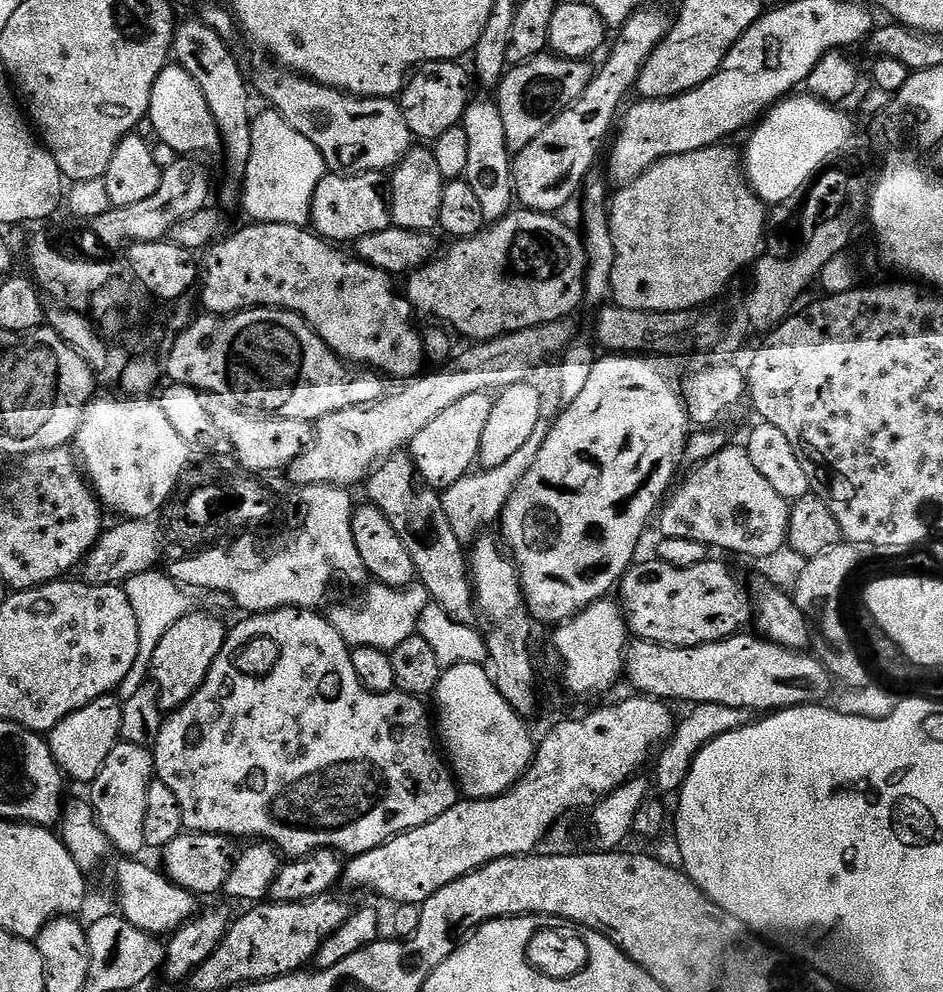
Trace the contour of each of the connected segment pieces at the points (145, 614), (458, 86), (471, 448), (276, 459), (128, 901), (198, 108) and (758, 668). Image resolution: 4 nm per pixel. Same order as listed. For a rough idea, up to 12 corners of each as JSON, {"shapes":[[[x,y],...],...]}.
{"shapes":[[[164,570],[122,587],[138,618],[138,658],[116,691],[138,694],[160,638],[193,611]],[[429,60],[398,103],[417,141],[463,121],[470,76],[455,60]],[[466,394],[414,437],[425,485],[473,471],[493,397]],[[207,397],[248,473],[283,473],[312,443],[302,418]],[[140,858],[112,868],[118,912],[164,938],[197,915],[197,897]],[[179,66],[158,74],[147,119],[172,154],[221,151],[220,131]],[[759,635],[675,648],[633,639],[653,700],[771,714],[820,704],[819,660]]]}

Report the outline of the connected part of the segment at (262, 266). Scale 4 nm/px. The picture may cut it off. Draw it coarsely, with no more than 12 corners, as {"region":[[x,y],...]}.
{"region":[[304,226],[202,260],[205,313],[296,312],[341,360],[425,367],[393,277]]}

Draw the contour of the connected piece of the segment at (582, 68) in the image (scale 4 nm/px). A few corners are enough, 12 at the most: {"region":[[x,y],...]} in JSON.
{"region":[[541,54],[498,85],[520,152],[592,80],[588,60]]}

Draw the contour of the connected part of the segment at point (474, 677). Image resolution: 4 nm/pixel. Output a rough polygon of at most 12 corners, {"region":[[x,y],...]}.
{"region":[[482,664],[443,669],[434,724],[459,791],[489,800],[534,736]]}

